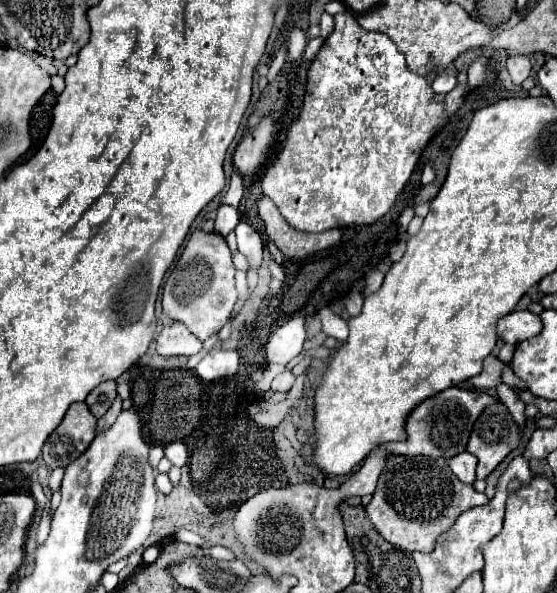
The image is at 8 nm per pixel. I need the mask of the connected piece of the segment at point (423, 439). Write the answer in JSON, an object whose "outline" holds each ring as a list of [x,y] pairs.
{"outline":[[[447,388],[433,398],[427,398],[421,402],[407,420],[407,440],[405,442],[391,442],[383,444],[393,454],[423,454],[431,458],[451,458],[461,454],[467,448],[467,440],[471,434],[471,428],[477,420],[477,416],[483,412],[483,408],[493,402],[487,392],[475,392],[467,388]]]}

